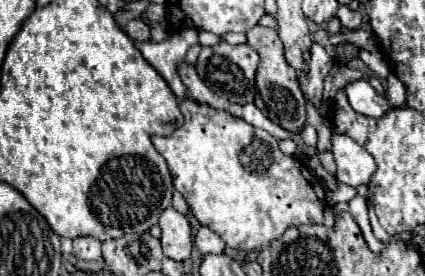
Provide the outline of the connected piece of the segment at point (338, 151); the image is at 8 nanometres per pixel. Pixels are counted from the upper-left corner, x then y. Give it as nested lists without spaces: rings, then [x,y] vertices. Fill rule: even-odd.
[[[333,135],[333,155],[337,163],[337,181],[351,187],[369,185],[377,165],[361,145],[347,135]]]

